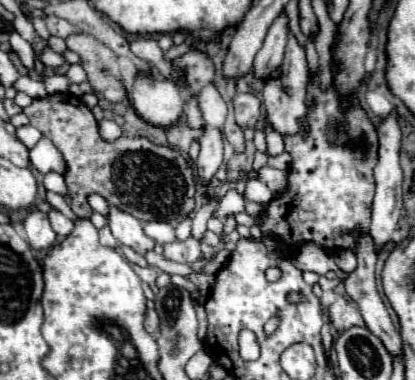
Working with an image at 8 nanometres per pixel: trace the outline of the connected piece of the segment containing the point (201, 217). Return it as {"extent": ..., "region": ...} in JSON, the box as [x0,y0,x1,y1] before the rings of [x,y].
{"extent":[192,196,220,234],"region":[[[212,196],[196,214],[194,214],[194,218],[192,218],[192,232],[196,234],[202,234],[204,230],[206,230],[206,222],[210,220],[210,216],[212,216],[212,212],[216,210],[216,206],[218,206],[218,202],[220,202],[220,198],[218,196]]]}

